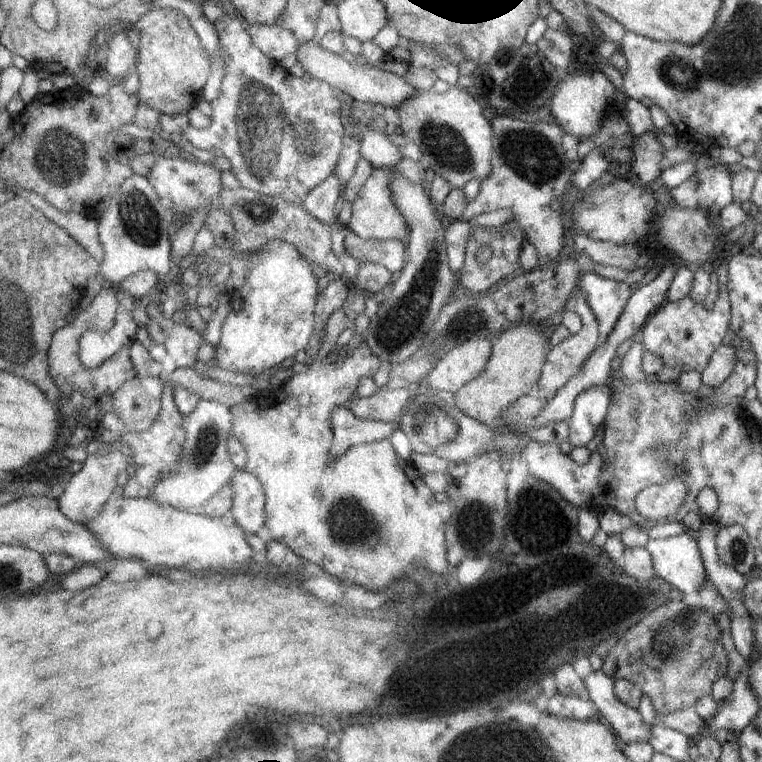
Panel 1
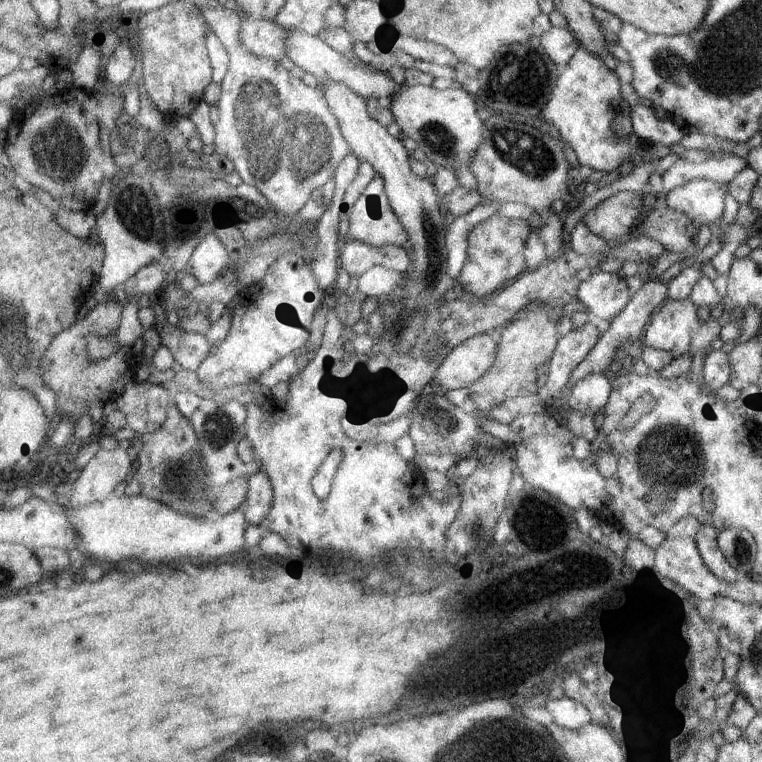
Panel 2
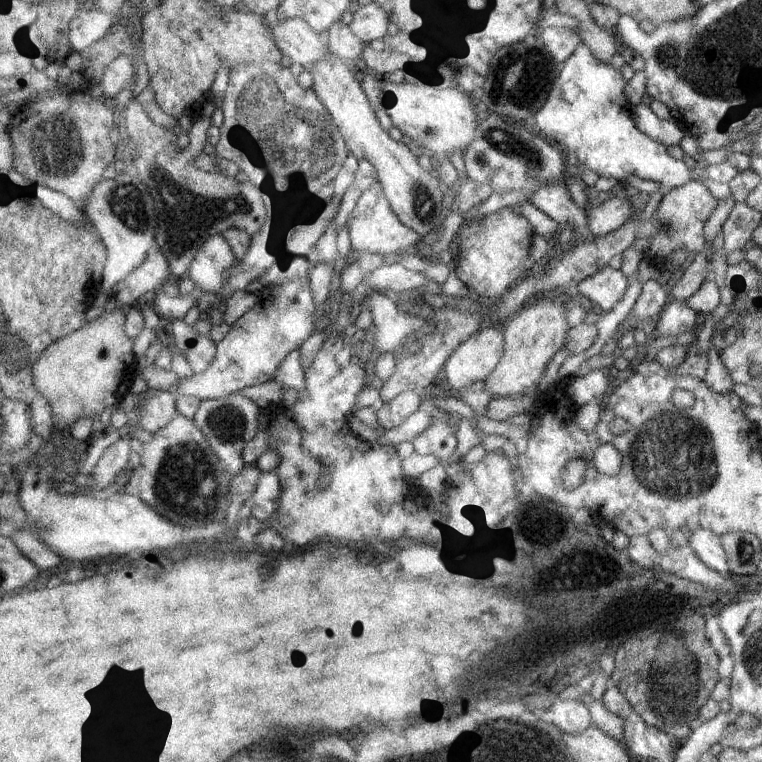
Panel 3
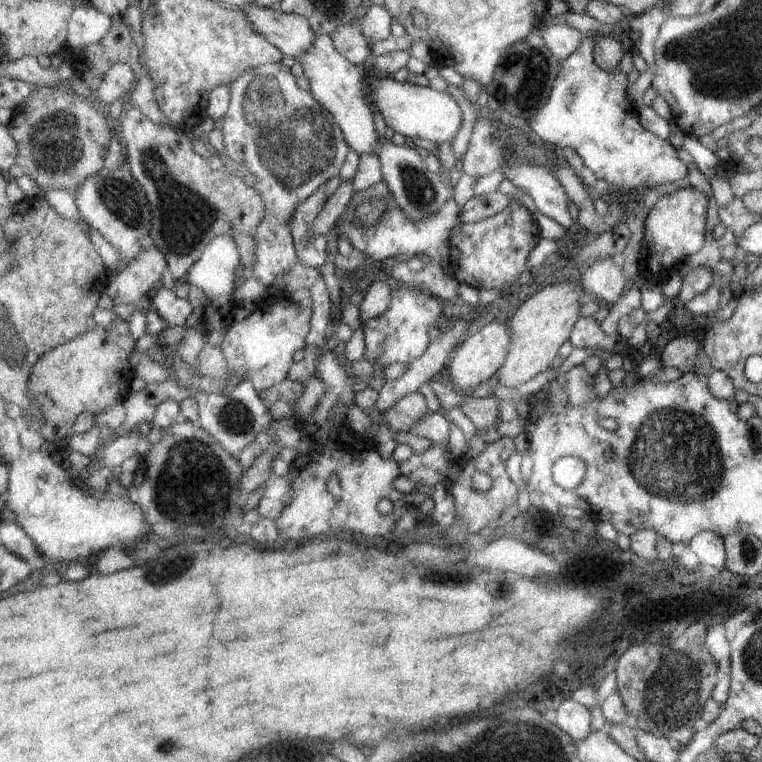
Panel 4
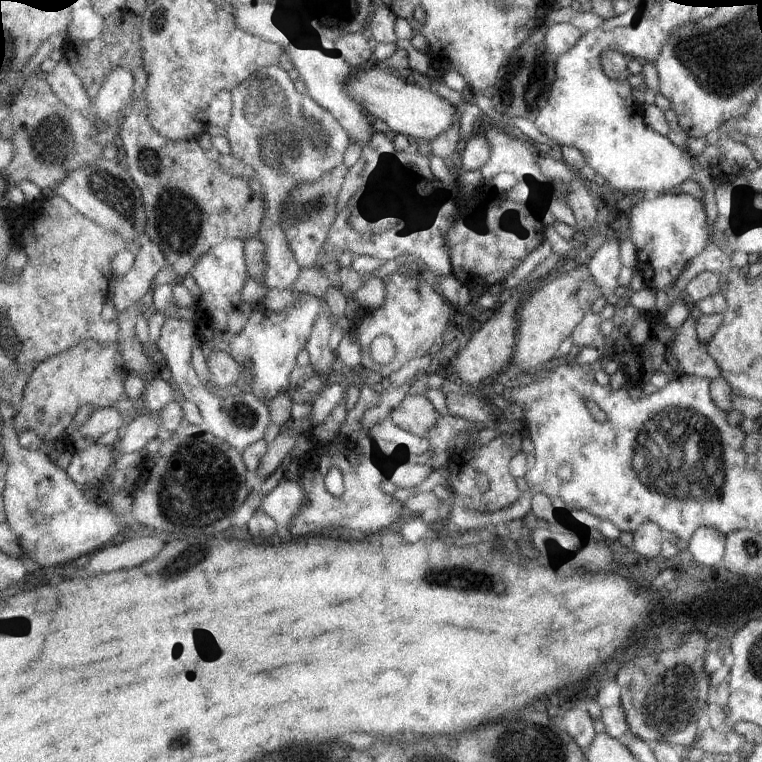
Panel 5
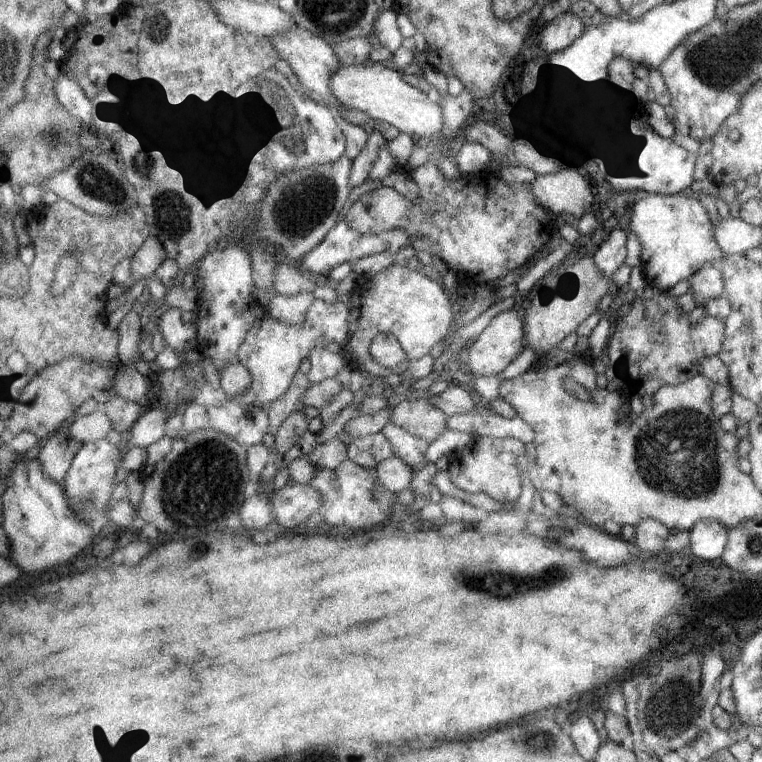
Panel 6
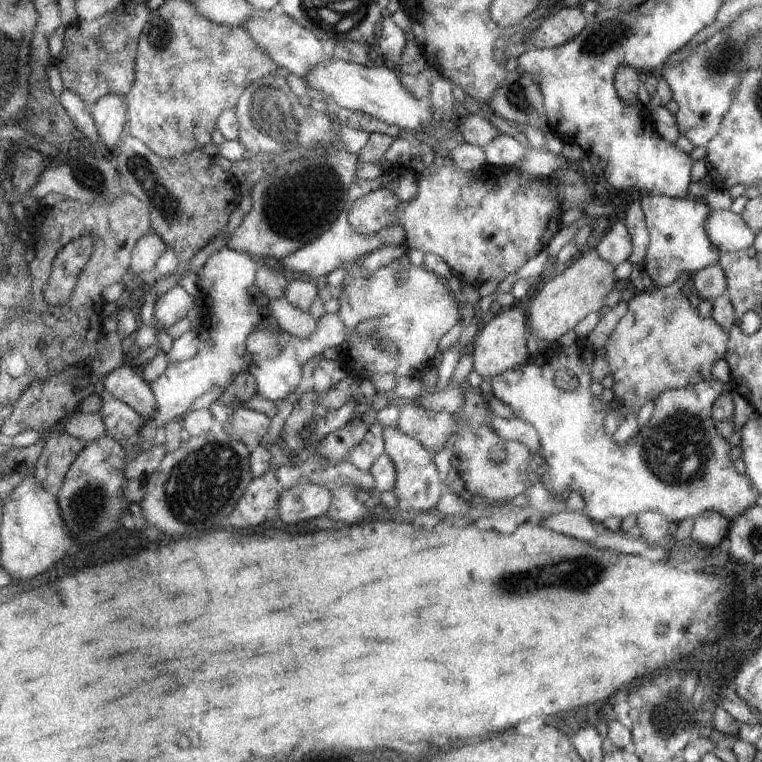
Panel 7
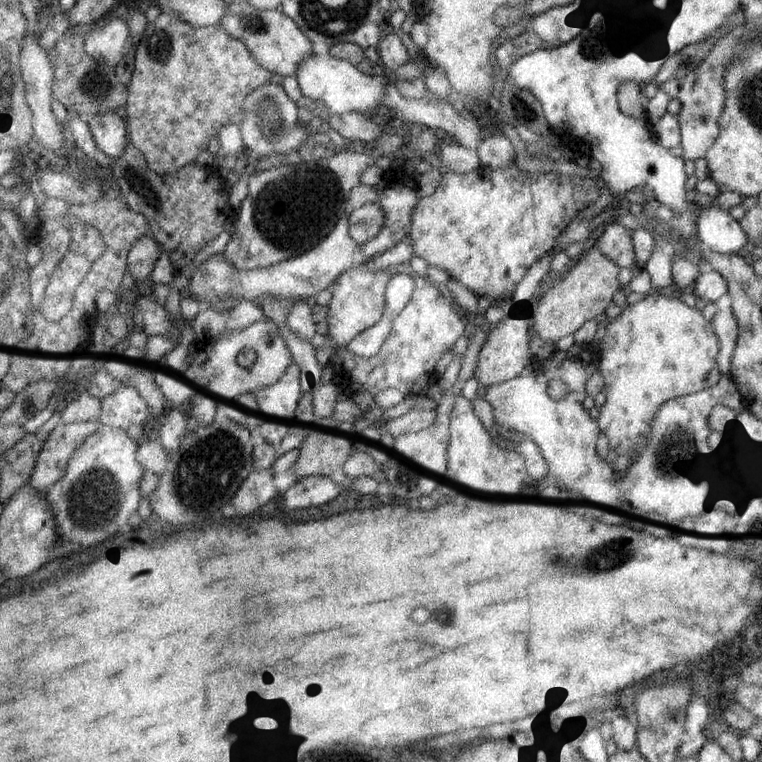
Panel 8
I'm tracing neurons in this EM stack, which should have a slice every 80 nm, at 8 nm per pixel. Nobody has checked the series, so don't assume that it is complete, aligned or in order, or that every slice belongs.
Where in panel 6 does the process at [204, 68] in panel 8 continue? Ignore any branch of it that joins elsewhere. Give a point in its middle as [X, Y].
[190, 61]

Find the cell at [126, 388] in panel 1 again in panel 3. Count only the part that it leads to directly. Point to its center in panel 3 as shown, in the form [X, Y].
[157, 412]

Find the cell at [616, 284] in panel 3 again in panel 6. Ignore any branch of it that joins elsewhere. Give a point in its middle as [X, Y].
[611, 256]

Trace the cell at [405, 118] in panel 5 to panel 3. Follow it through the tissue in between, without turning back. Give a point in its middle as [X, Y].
[441, 120]

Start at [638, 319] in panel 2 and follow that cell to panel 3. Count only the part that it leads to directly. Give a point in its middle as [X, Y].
[653, 299]

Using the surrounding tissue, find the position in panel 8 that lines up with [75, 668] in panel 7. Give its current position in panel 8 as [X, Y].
[76, 664]

